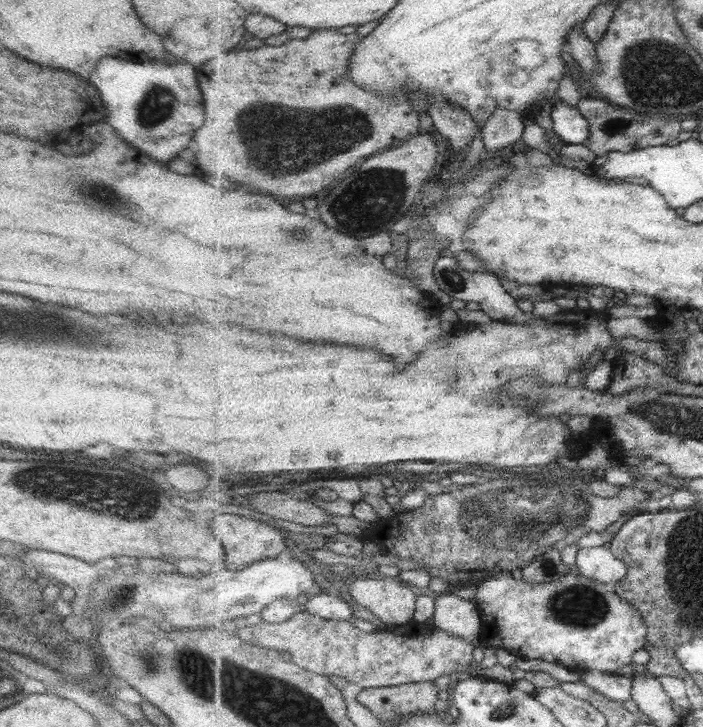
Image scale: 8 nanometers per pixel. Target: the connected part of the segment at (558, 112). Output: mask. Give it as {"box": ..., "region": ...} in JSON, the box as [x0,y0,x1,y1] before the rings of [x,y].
{"box":[552,102,590,147],"region":[[[555,102],[552,110],[554,133],[565,143],[584,147],[590,139],[590,122],[581,111],[567,103]]]}

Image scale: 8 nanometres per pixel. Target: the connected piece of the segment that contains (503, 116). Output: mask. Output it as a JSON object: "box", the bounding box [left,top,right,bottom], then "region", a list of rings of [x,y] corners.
{"box":[481,108,525,154],"region":[[[506,108],[497,109],[482,127],[481,135],[486,152],[495,154],[519,142],[525,132],[525,126],[521,114],[517,111]]]}

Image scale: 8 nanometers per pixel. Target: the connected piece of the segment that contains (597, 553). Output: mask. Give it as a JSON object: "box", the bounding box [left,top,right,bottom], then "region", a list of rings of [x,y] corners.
{"box":[577,544,629,587],"region":[[[606,544],[595,548],[581,548],[577,556],[578,571],[587,578],[612,587],[629,574],[629,567],[613,554]]]}

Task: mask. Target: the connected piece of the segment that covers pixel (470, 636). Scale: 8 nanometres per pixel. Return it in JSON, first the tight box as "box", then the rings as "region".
{"box":[433,590,486,647],"region":[[[442,590],[436,599],[436,611],[433,617],[433,624],[437,628],[464,638],[475,647],[484,646],[486,635],[483,630],[483,617],[473,600],[464,600]]]}

